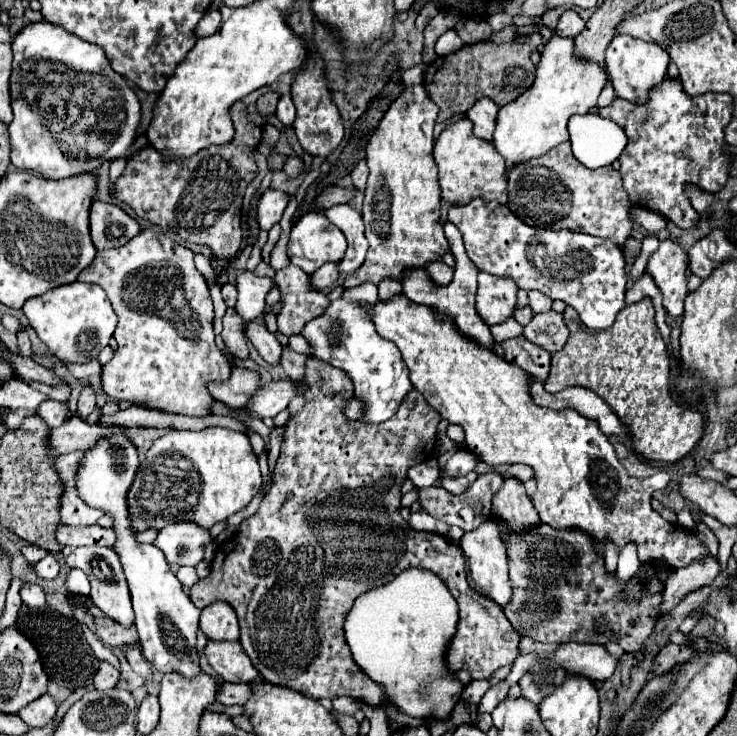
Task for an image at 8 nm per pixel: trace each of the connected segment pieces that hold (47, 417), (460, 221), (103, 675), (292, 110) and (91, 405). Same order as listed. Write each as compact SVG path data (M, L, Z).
M42 401L38 405L38 415L42 417L42 421L48 425L48 427L58 427L66 421L68 417L68 405L66 403L60 403L60 401Z
M484 199L452 207L448 221L460 229L466 253L480 271L512 277L520 289L538 289L552 299L566 301L590 329L612 327L618 311L626 305L626 261L622 249L610 239L570 229L552 231L530 227L506 205Z
M100 661L100 669L94 677L94 687L96 689L112 689L112 687L116 687L118 679L120 679L120 671L114 669L108 661Z
M282 95L280 101L278 101L278 111L276 111L276 117L286 125L290 127L294 123L294 117L296 117L296 107L294 107L294 101L290 95Z
M84 385L78 397L78 413L82 417L88 417L92 411L96 411L96 391L92 385Z

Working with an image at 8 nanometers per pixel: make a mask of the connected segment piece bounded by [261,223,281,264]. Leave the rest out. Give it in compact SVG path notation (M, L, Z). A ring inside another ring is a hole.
M279 223L275 224L268 231L268 240L261 251L261 256L263 260L268 264L269 264L271 251L274 248L277 241L279 240L280 234L281 234L281 226Z

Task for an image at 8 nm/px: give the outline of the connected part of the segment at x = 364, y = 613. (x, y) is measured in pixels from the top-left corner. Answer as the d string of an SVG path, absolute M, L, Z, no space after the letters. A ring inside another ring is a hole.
M412 567L402 571L384 587L370 589L356 599L346 619L346 641L360 669L366 669L366 673L386 689L392 703L404 709L410 717L448 719L452 707L460 699L460 691L464 689L464 685L456 681L448 669L444 669L444 653L450 637L456 631L456 621L458 605L448 593L446 585L434 573Z

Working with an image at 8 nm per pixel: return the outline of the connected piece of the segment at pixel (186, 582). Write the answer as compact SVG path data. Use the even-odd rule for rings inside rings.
M180 567L178 573L176 573L176 577L180 579L180 583L182 583L184 587L192 587L192 585L198 581L198 575L196 575L194 567Z

